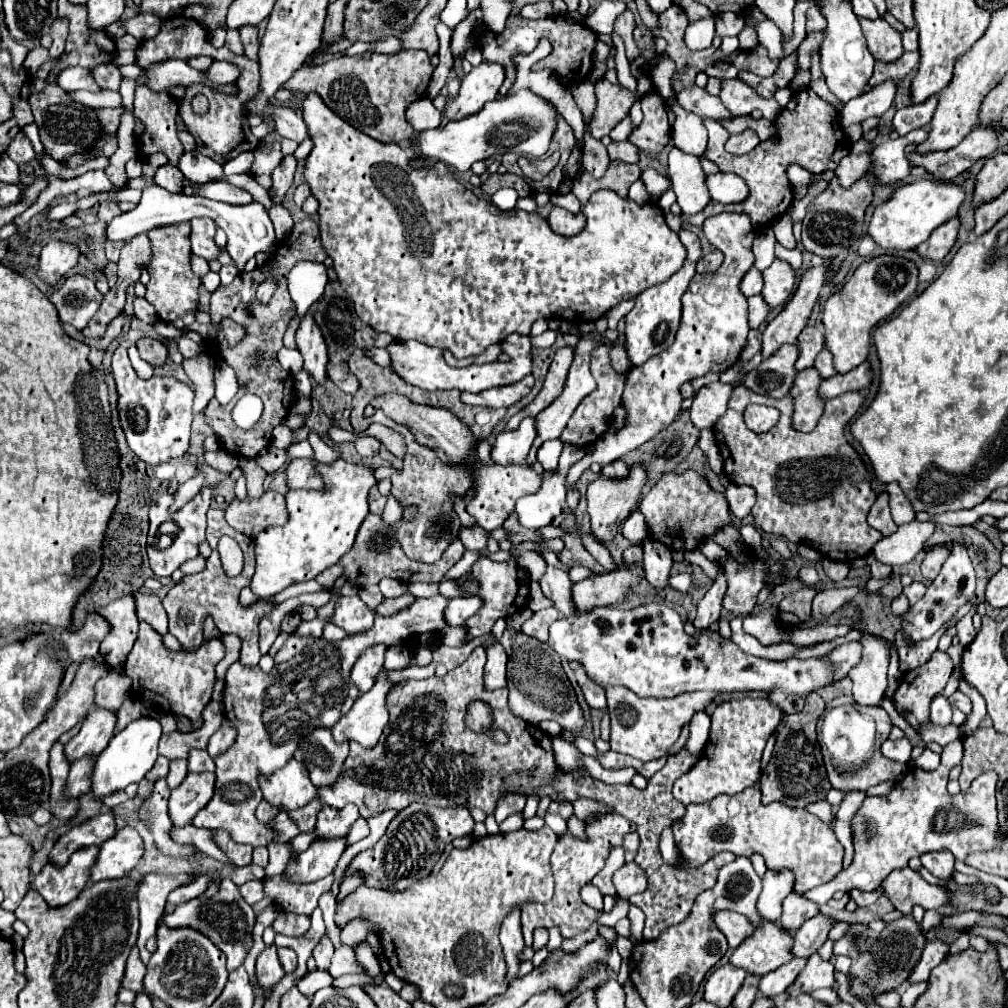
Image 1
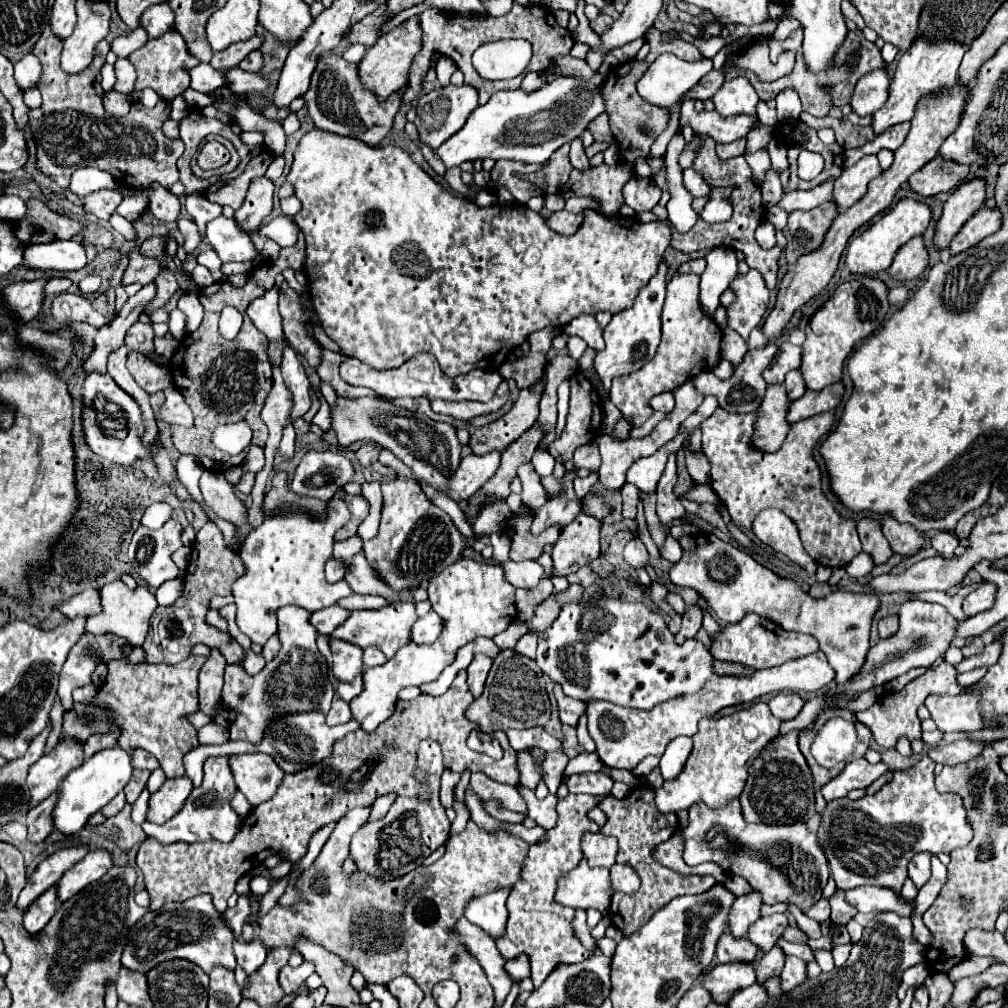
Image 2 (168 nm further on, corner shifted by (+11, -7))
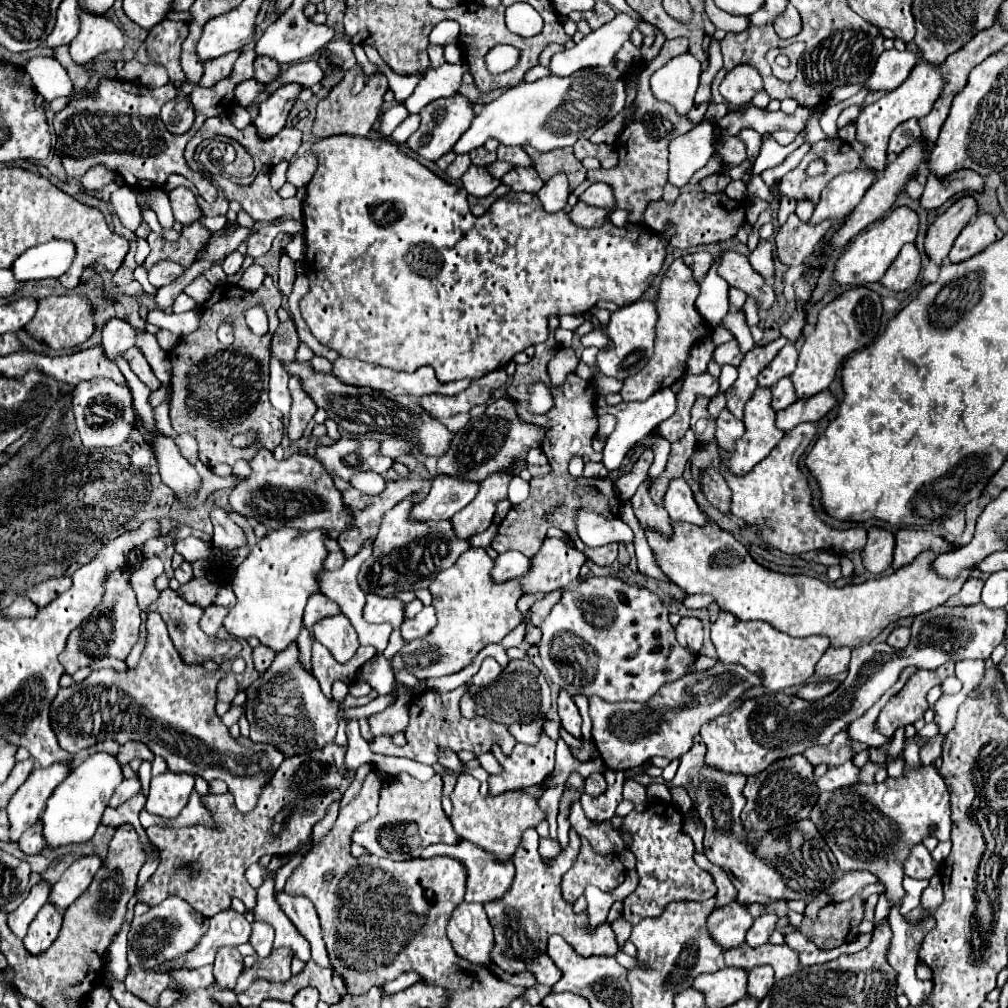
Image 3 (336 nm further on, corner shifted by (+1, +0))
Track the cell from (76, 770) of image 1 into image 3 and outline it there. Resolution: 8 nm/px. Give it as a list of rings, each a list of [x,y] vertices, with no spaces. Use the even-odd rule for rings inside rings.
[[[39,819],[29,831],[25,831],[19,839],[19,847],[27,853],[27,855],[33,855],[33,853],[41,853],[43,847],[45,847],[45,837],[43,837],[43,821]]]

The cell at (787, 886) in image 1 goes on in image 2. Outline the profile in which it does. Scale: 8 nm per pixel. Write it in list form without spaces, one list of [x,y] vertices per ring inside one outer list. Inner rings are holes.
[[[757,890],[739,896],[733,902],[733,908],[729,910],[729,932],[735,938],[743,938],[749,930],[749,924],[753,924],[759,918],[761,908],[761,894]]]

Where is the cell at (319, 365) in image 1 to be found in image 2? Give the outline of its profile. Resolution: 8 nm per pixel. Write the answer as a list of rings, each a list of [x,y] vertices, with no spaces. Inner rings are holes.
[[[287,346],[285,352],[283,352],[283,362],[281,362],[281,376],[283,376],[283,382],[285,386],[289,388],[289,392],[293,394],[293,408],[291,408],[291,420],[303,416],[309,406],[311,406],[311,400],[309,400],[309,380],[305,376],[305,370],[297,358],[297,354]]]

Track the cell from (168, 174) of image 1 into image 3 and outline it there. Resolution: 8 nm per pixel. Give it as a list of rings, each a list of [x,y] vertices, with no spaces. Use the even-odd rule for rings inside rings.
[[[175,187],[169,193],[169,199],[171,199],[171,207],[173,207],[173,215],[175,215],[177,223],[187,225],[187,223],[193,223],[201,217],[201,209],[199,209],[191,189]]]

